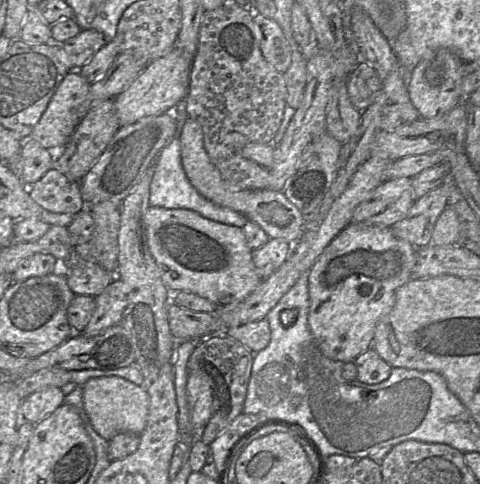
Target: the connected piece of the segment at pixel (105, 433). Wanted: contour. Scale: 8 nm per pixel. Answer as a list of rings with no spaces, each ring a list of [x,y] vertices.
[[[109,376],[91,378],[83,386],[84,409],[94,430],[107,441],[121,432],[141,435],[149,413],[149,394],[145,386],[139,386],[124,378]]]

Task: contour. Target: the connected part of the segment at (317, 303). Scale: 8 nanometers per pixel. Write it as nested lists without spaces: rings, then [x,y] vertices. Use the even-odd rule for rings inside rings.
[[[349,223],[323,250],[318,259],[309,270],[309,298],[310,308],[308,314],[309,329],[320,351],[332,360],[349,362],[354,361],[358,355],[372,346],[372,339],[376,325],[386,314],[390,312],[395,302],[396,290],[412,278],[412,270],[416,261],[416,247],[408,241],[394,235],[390,227],[366,225],[361,223]]]

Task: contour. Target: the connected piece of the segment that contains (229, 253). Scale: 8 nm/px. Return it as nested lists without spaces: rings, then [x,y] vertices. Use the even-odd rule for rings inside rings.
[[[149,206],[144,216],[144,222],[149,251],[170,293],[191,292],[220,307],[243,301],[263,280],[254,265],[253,250],[248,246],[242,228],[215,222],[193,210],[184,208],[167,209]]]

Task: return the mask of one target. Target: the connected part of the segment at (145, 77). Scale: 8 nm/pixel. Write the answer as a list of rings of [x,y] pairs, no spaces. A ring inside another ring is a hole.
[[[175,46],[168,54],[150,61],[126,90],[115,97],[115,109],[120,126],[135,123],[147,116],[172,112],[188,91],[192,60]]]

